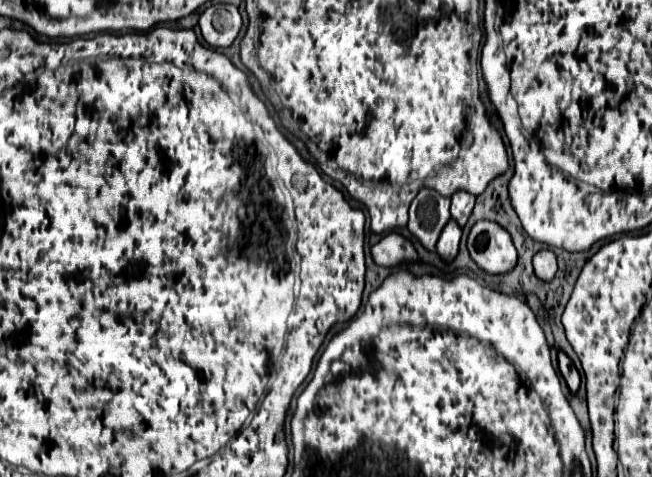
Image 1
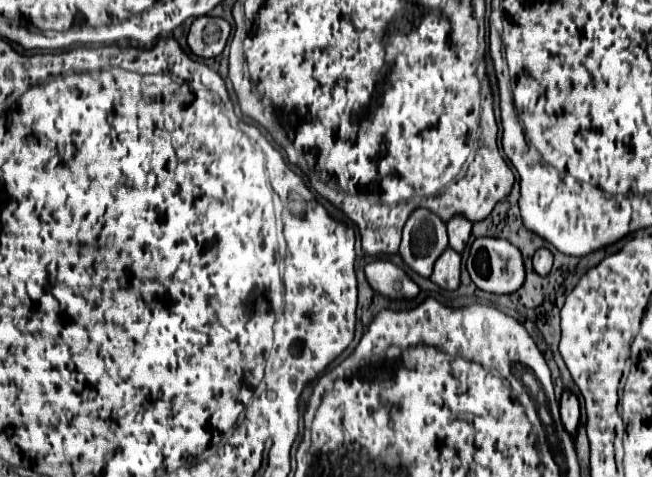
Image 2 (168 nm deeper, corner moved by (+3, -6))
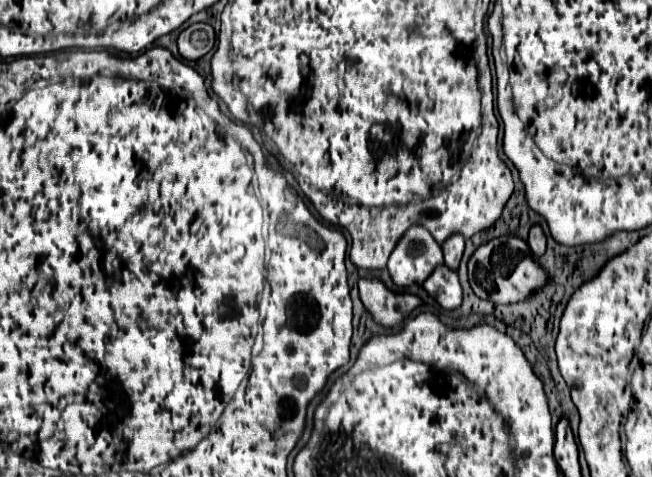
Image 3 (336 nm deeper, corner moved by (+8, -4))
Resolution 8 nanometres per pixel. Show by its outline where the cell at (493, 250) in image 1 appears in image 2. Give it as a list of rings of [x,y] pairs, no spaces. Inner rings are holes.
[[[479,237],[473,241],[469,259],[467,259],[467,271],[473,279],[473,283],[487,293],[497,293],[497,295],[509,295],[521,289],[525,283],[525,265],[523,265],[523,255],[521,251],[511,245],[505,239],[493,239],[493,237]]]

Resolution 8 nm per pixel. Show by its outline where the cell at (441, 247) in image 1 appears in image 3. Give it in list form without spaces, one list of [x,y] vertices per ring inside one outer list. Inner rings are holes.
[[[438,265],[432,271],[432,275],[424,281],[424,289],[434,295],[444,309],[456,309],[462,303],[462,287],[458,283],[458,275],[446,265]]]

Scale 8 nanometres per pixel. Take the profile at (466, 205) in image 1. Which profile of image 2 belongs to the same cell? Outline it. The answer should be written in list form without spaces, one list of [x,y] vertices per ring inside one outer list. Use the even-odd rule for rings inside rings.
[[[453,217],[449,223],[447,223],[447,233],[449,233],[449,247],[457,253],[463,253],[465,249],[465,243],[471,235],[471,223],[467,219],[461,219],[461,217]]]

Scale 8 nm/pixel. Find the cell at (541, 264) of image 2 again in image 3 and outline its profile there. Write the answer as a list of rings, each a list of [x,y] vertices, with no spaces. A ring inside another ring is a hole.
[[[536,225],[530,229],[530,237],[528,237],[528,245],[532,249],[532,253],[536,257],[542,257],[544,251],[546,251],[546,235],[542,233],[542,227]]]

